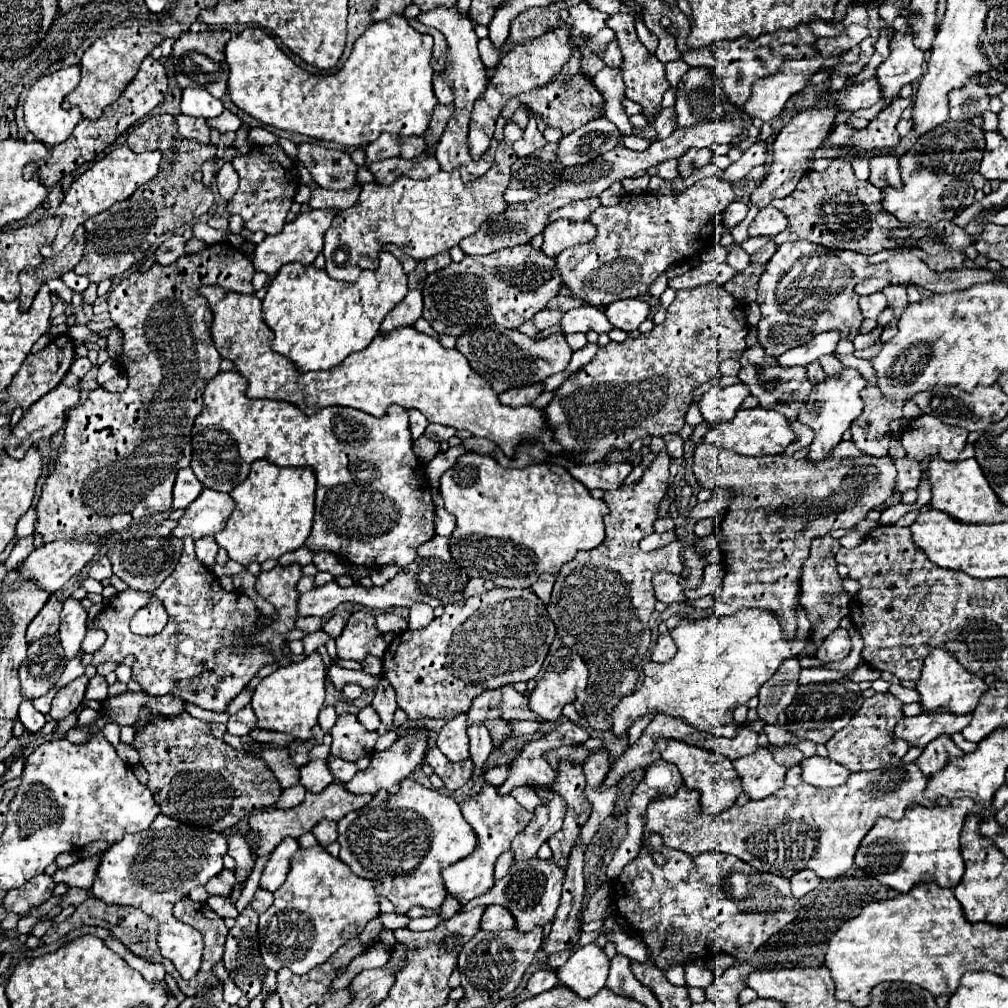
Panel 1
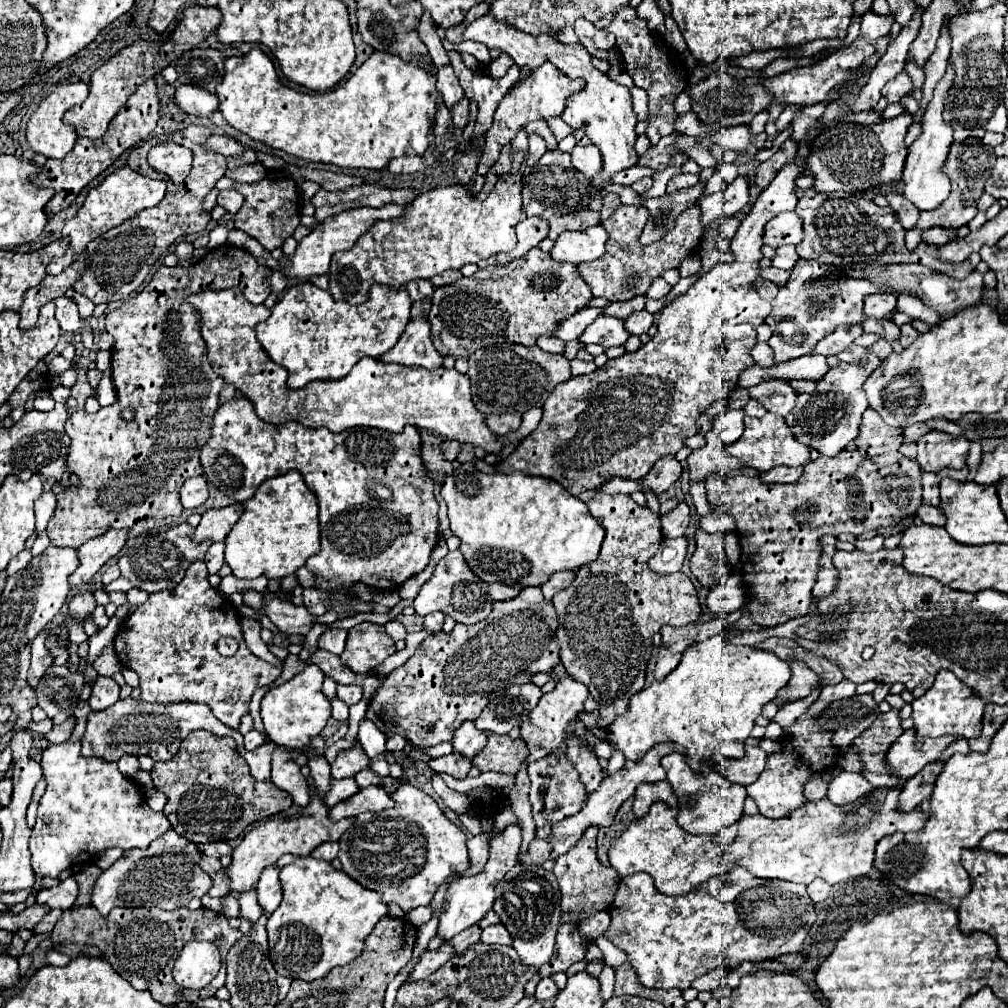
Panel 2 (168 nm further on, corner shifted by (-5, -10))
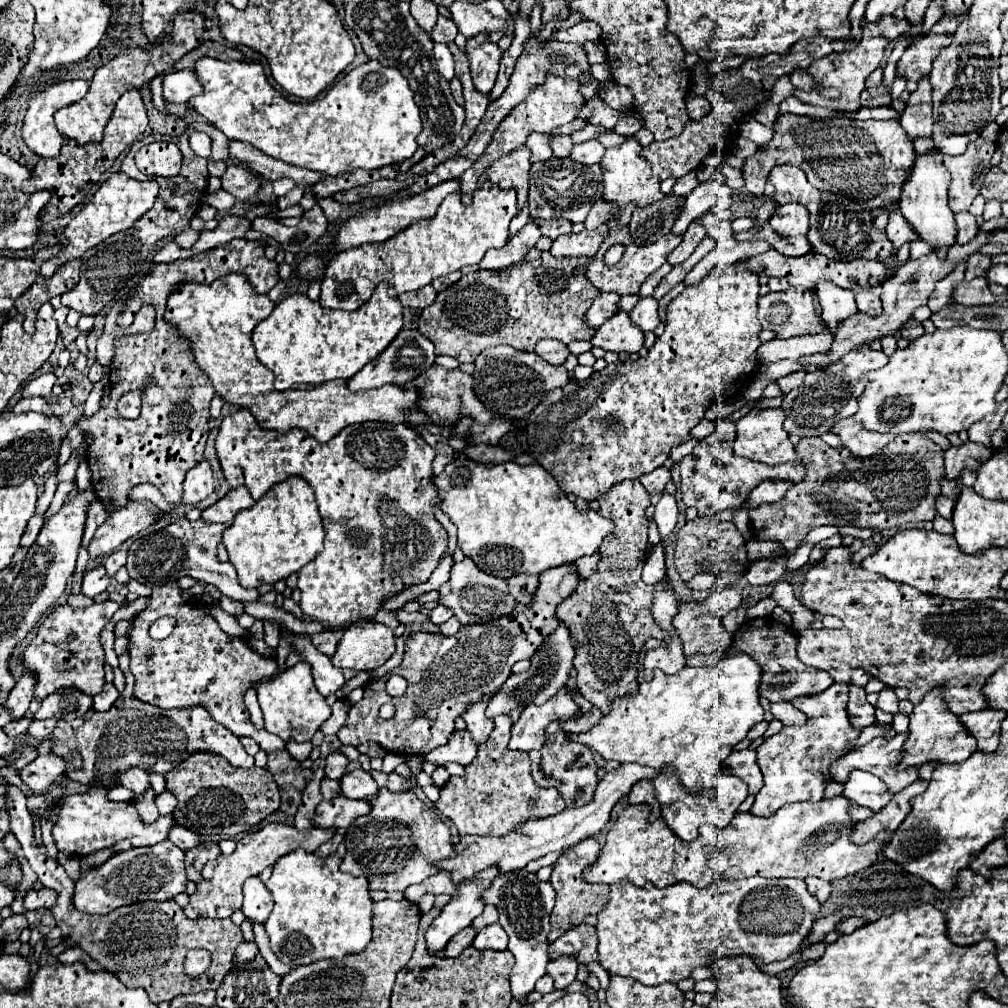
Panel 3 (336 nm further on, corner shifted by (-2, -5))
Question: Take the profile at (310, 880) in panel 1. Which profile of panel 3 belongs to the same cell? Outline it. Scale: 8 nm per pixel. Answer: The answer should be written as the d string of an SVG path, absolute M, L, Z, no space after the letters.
M299 848L287 856L281 856L273 866L271 878L265 882L267 890L273 894L273 900L275 900L273 912L265 922L265 930L271 940L271 950L289 968L297 968L297 966L325 960L325 958L341 960L351 952L363 950L371 942L373 900L369 898L367 878L345 874L339 870L339 864L341 864L341 858L337 854L321 858Z

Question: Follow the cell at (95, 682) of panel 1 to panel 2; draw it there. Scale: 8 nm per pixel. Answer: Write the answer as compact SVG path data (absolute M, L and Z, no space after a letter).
M98 677L98 681L92 687L92 695L88 703L94 711L102 711L118 701L118 693L120 693L120 687L112 677Z

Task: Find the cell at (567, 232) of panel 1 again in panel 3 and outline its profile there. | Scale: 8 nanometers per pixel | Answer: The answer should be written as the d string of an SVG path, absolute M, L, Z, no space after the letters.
M607 224L595 228L595 230L583 230L579 234L559 236L553 240L551 254L553 256L595 256L603 240L607 238L609 228Z

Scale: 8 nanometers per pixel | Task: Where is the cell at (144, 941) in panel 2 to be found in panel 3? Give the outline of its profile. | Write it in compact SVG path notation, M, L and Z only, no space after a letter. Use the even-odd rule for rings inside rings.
M9 784L5 808L11 816L11 832L19 840L33 872L45 884L45 888L53 888L57 892L57 902L51 912L57 920L57 926L63 930L63 938L75 940L79 948L83 948L105 970L115 974L127 988L145 988L151 1002L155 1004L163 1000L173 1000L177 994L195 994L219 988L219 984L231 970L237 946L243 942L239 926L235 926L229 918L189 920L175 900L121 906L107 916L77 912L71 904L71 896L75 890L73 880L65 874L63 866L59 866L55 860L39 850L33 836L33 820L27 810L27 798L13 784ZM193 948L205 948L211 954L211 966L207 968L207 974L201 974L201 978L187 978L187 974L183 974L185 954Z

